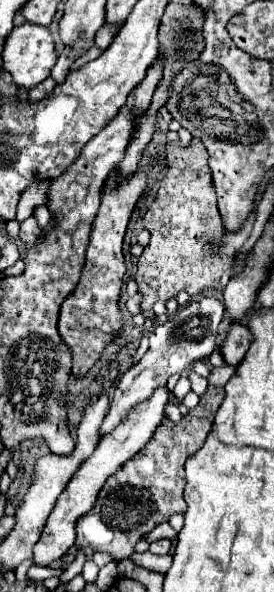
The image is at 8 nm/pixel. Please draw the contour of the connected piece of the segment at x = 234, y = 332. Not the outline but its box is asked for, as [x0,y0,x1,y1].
[222,324,252,366]

